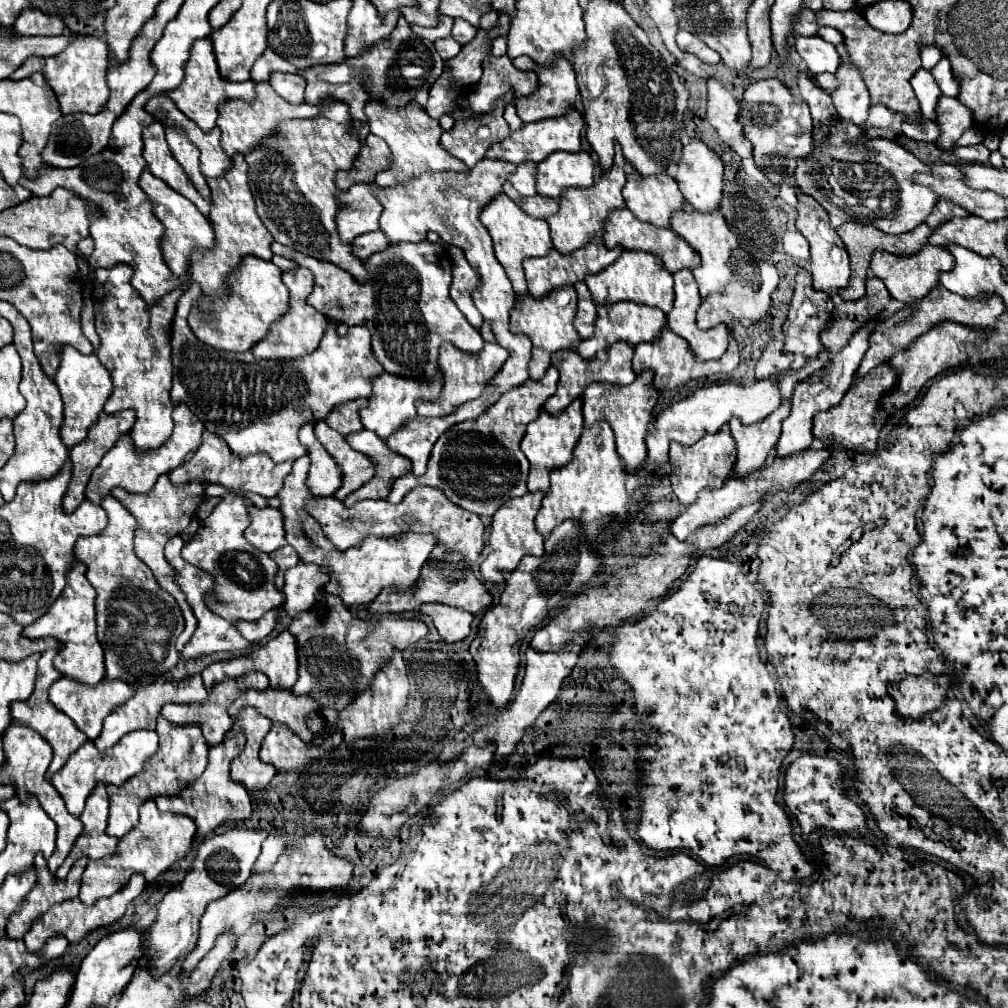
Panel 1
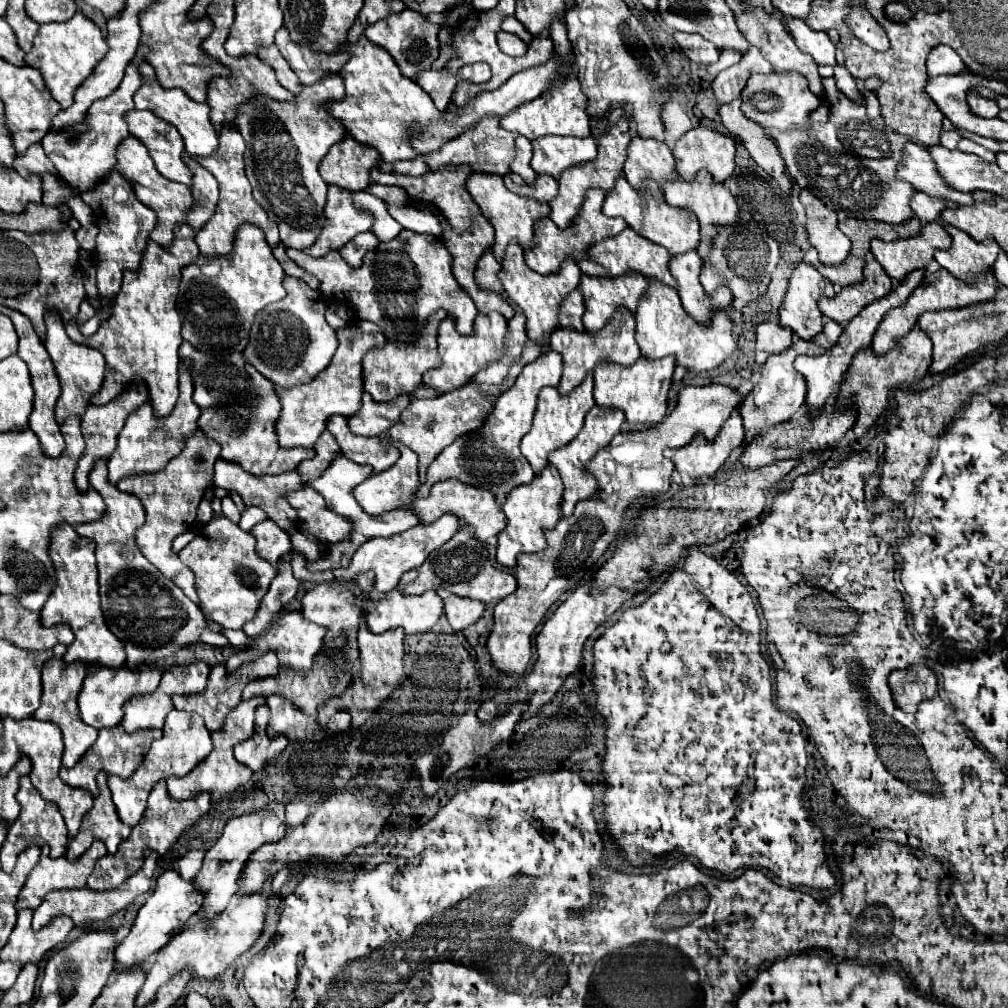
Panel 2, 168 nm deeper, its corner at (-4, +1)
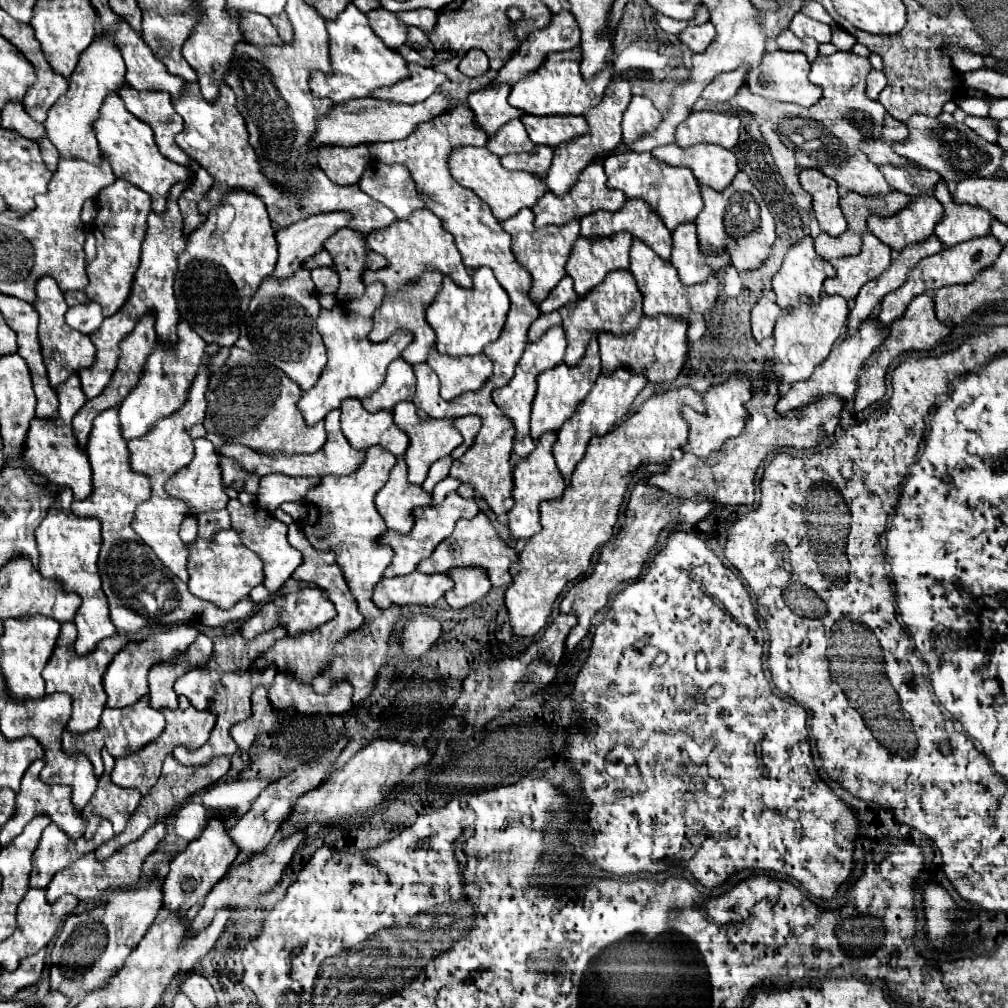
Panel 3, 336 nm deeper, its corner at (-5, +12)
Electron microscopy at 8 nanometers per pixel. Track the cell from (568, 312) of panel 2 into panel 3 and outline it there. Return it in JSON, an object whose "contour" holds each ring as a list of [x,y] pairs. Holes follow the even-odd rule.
{"contour":[[[564,277],[554,289],[552,293],[544,299],[544,305],[540,305],[540,311],[542,313],[552,313],[552,311],[558,311],[560,307],[568,305],[568,303],[576,303],[578,297],[574,293],[574,287],[572,287],[572,279],[570,277]]]}

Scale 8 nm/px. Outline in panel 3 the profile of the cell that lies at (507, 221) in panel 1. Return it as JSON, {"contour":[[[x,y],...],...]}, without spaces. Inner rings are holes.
{"contour":[[[486,147],[454,149],[450,155],[450,173],[462,187],[472,189],[484,203],[488,203],[498,221],[506,221],[508,217],[514,217],[524,207],[532,209],[536,201],[548,191],[544,185],[544,179],[532,177],[528,173],[504,169],[500,163],[500,157],[496,157]]]}

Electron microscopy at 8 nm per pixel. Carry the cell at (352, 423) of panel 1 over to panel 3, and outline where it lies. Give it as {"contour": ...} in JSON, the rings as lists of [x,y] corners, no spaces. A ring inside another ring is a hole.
{"contour":[[[400,357],[388,365],[388,373],[380,389],[362,401],[364,409],[370,413],[376,411],[392,411],[396,403],[412,399],[414,397],[414,387],[416,387],[416,377],[412,367]]]}

